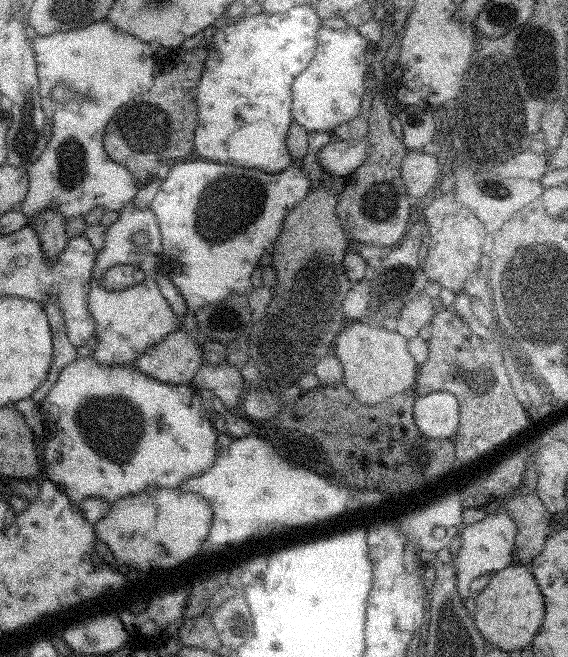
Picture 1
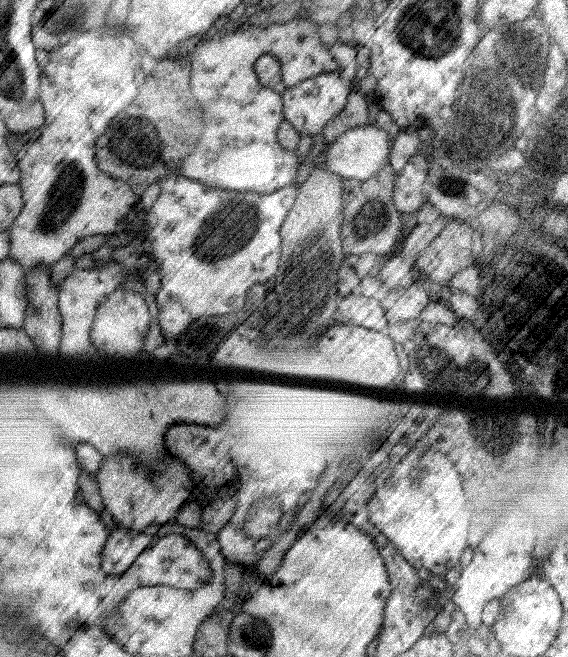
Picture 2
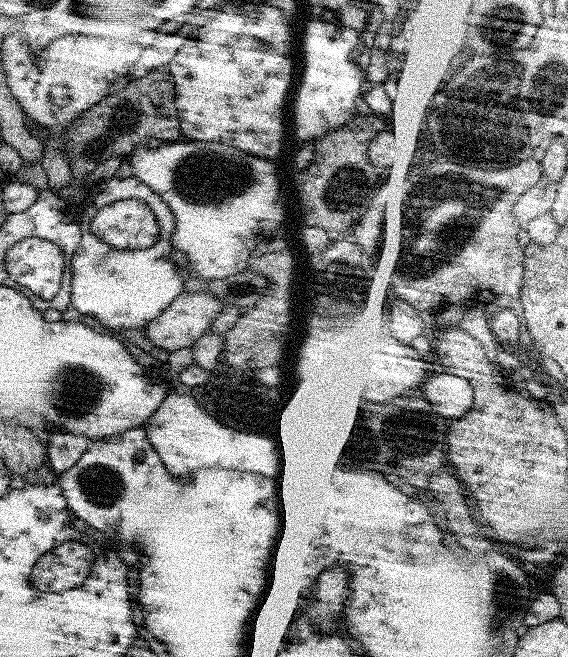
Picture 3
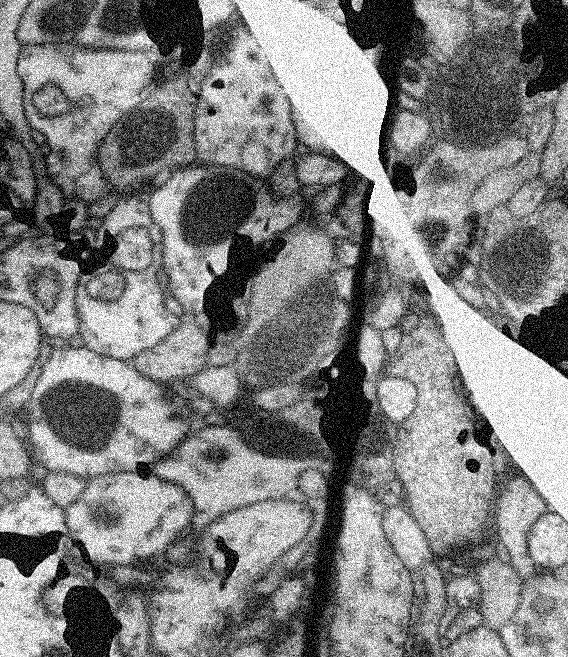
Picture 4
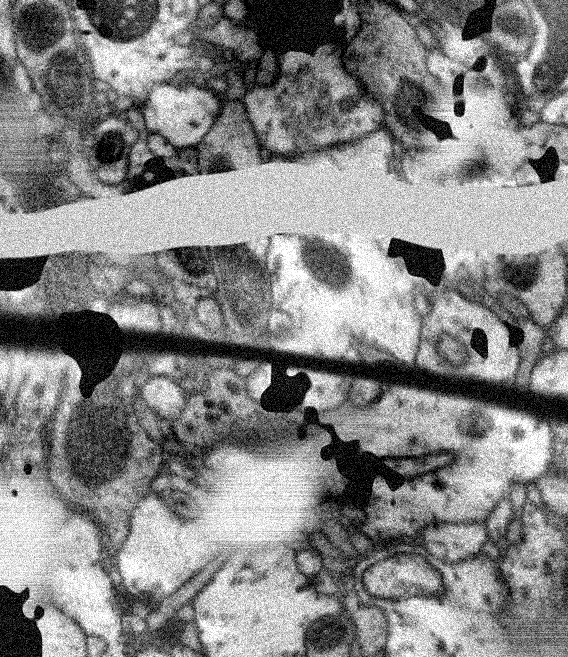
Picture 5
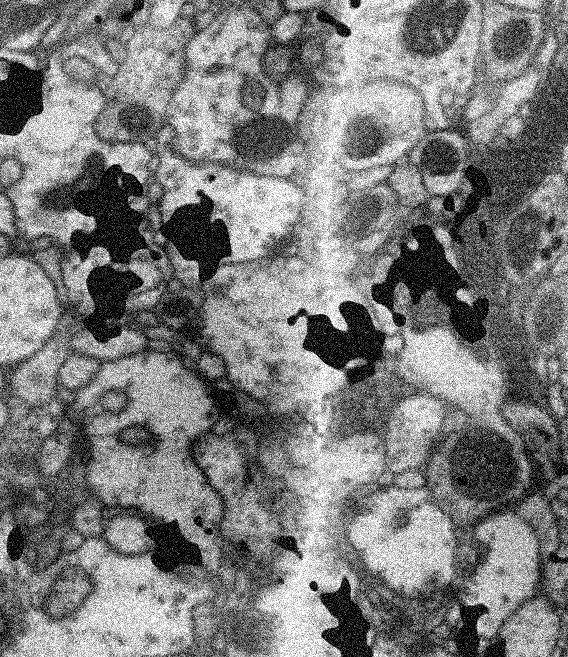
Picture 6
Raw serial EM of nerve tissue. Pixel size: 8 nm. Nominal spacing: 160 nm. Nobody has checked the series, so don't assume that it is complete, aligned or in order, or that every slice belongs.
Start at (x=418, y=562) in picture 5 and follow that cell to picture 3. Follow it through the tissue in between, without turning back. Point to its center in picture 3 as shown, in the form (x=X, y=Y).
(x=94, y=625)

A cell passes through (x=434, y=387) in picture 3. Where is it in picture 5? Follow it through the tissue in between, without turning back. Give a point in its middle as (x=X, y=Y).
(x=165, y=399)

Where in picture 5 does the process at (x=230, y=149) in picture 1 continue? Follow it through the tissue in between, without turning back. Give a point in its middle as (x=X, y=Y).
(x=310, y=99)

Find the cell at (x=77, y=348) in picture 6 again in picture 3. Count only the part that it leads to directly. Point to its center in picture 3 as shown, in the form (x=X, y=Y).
(x=186, y=320)

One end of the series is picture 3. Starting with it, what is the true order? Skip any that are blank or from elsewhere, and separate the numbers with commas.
3, 4, 1, 2, 5, 6

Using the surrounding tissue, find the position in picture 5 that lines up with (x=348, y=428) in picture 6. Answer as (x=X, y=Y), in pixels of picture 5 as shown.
(x=232, y=430)

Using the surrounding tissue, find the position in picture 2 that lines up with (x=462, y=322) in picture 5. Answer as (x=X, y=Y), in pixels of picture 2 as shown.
(x=113, y=288)

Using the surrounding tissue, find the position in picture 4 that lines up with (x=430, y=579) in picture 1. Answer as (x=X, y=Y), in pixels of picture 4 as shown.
(x=406, y=621)

